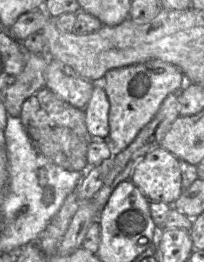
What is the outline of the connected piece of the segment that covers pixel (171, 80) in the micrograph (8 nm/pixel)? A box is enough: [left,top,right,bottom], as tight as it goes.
[93,59,187,151]

